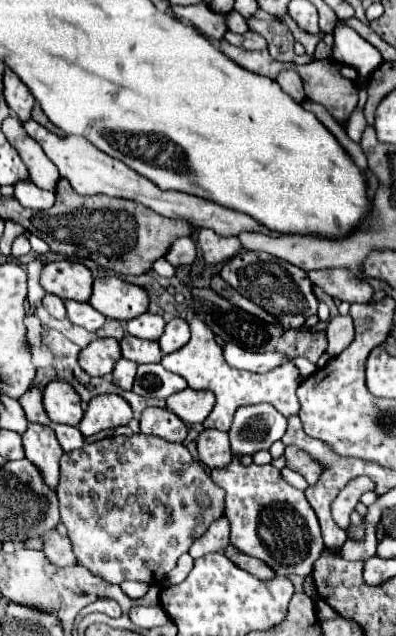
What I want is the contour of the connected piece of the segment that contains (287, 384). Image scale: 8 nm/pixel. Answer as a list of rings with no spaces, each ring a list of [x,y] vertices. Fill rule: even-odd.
[[[191,318],[189,320],[189,328],[191,328],[191,340],[177,352],[165,354],[161,364],[163,368],[167,368],[169,372],[179,374],[181,378],[187,380],[189,388],[195,390],[211,390],[217,398],[217,404],[211,412],[211,416],[203,422],[205,428],[217,428],[217,430],[229,430],[233,414],[239,406],[247,406],[247,404],[259,404],[259,402],[269,402],[273,404],[285,418],[299,414],[299,400],[297,400],[297,386],[299,386],[299,370],[293,362],[285,362],[283,366],[277,366],[275,370],[269,370],[267,374],[255,374],[255,372],[247,372],[247,370],[237,370],[231,368],[221,352],[221,346],[215,342],[215,334],[211,334],[209,326],[199,320],[199,318]]]

